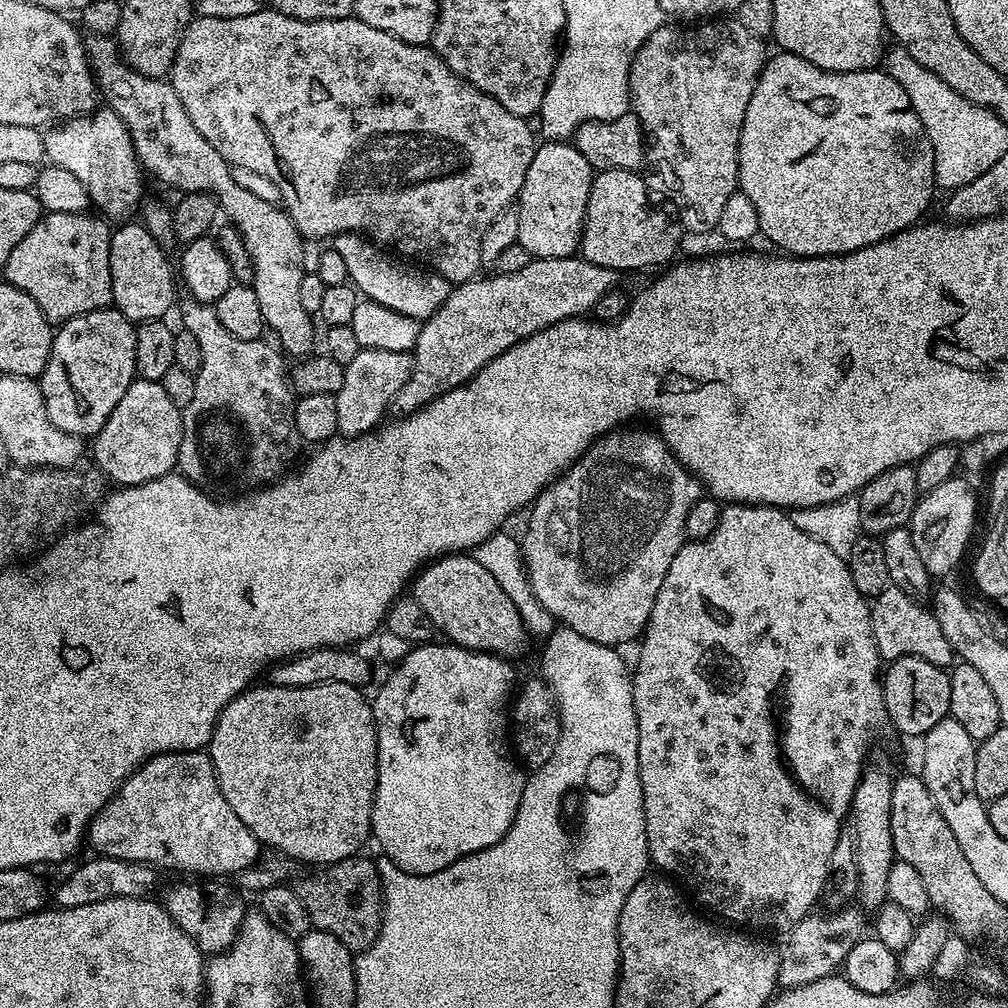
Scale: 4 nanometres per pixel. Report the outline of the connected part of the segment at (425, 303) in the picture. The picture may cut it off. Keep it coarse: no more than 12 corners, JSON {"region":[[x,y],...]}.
{"region":[[359,232],[331,237],[361,297],[423,322],[446,278]]}

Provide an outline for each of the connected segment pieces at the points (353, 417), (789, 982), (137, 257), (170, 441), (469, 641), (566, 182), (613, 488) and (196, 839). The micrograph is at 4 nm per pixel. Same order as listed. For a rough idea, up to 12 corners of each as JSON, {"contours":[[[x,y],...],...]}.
{"contours":[[[361,348],[335,395],[341,437],[367,436],[412,377],[412,352]],[[865,913],[810,914],[787,933],[781,989],[833,975],[865,939]],[[143,223],[112,232],[112,304],[164,320],[178,276]],[[158,380],[132,381],[90,456],[116,486],[169,475],[184,433]],[[472,554],[425,565],[410,595],[459,648],[513,658],[517,606]],[[537,147],[518,197],[533,258],[577,255],[594,169]],[[655,431],[601,436],[531,505],[563,627],[647,628],[700,481]],[[204,750],[144,761],[88,825],[101,856],[204,878],[262,845]]]}

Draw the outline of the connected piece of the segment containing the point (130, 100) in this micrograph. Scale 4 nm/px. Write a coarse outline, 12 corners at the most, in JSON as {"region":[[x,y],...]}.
{"region":[[89,35],[103,103],[140,167],[215,196],[250,250],[267,331],[289,357],[318,344],[302,306],[305,237],[242,189],[167,79]]}

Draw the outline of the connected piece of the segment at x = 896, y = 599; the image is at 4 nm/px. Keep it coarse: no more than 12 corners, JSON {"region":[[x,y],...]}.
{"region":[[891,586],[871,601],[888,662],[926,658],[945,670],[952,646],[919,599]]}

